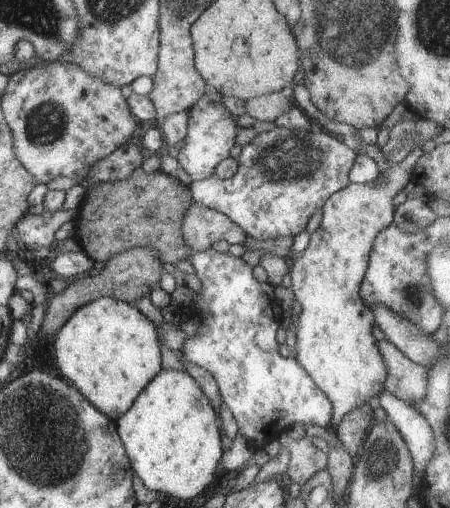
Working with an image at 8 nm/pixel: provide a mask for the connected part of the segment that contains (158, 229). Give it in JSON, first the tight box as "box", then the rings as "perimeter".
{"box":[74,167,192,265],"perimeter":[[[139,167],[122,181],[96,182],[93,186],[86,187],[84,202],[78,207],[80,212],[74,220],[74,236],[78,238],[82,251],[94,262],[106,263],[120,252],[139,247],[151,249],[154,253],[158,250],[160,253],[157,254],[157,258],[162,263],[174,265],[178,261],[188,260],[192,254],[191,249],[185,244],[182,231],[182,220],[191,202],[189,186],[160,170],[148,174]]]}

